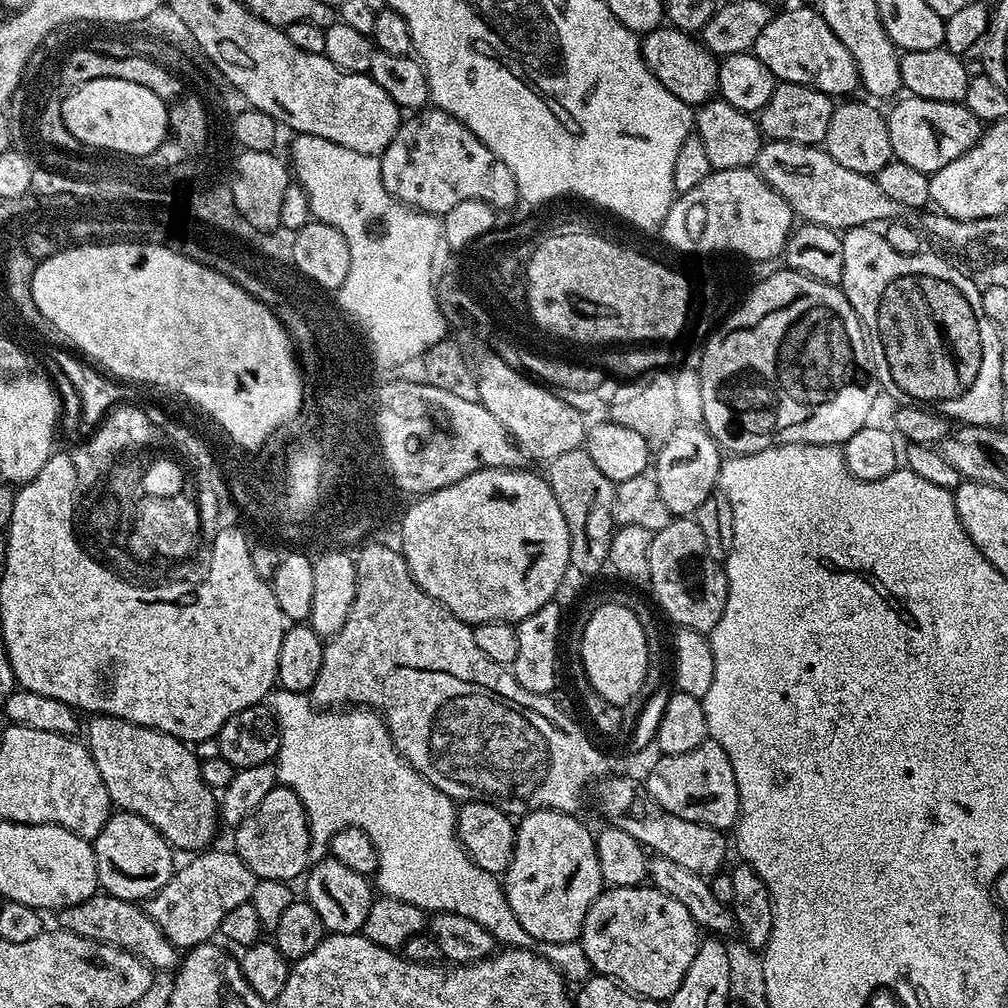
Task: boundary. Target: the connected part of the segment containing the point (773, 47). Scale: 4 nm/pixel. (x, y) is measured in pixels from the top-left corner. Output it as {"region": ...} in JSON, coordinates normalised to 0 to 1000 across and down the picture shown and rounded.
{"region":[[[809,7],[782,8],[779,12],[771,11],[766,20],[760,22],[756,34],[752,34],[745,51],[766,70],[766,74],[770,76],[771,80],[779,83],[804,85],[826,97],[844,96],[848,92],[845,90],[853,87],[853,74],[847,65],[847,58],[843,58],[843,50],[839,50],[839,46],[835,46],[835,42],[831,42],[831,34],[827,34],[827,30],[823,30],[823,26],[819,26],[816,16]]]}

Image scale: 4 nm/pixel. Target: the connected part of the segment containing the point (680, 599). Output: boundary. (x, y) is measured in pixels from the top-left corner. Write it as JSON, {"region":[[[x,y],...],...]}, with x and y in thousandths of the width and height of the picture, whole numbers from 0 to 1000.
{"region":[[[669,514],[665,522],[647,529],[645,538],[645,573],[643,574],[647,591],[655,598],[655,603],[668,615],[668,620],[684,623],[689,627],[705,628],[716,613],[722,596],[722,570],[718,568],[715,557],[704,554],[700,546],[700,534],[696,522],[688,514]]]}

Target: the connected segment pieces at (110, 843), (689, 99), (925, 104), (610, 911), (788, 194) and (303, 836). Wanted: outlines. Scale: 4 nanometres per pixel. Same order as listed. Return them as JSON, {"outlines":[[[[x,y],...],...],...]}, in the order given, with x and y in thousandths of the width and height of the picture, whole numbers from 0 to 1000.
{"outlines":[[[[116,805],[108,810],[94,833],[90,834],[95,852],[95,872],[104,886],[119,892],[143,895],[171,870],[173,842],[149,815],[131,806]]],[[[656,26],[648,32],[638,33],[635,42],[635,53],[639,55],[641,65],[677,101],[688,105],[702,102],[712,91],[712,69],[714,60],[689,35],[675,32],[666,26]]],[[[899,95],[880,112],[885,152],[900,164],[922,173],[934,168],[965,146],[974,130],[971,119],[955,103],[933,102]]],[[[643,877],[600,882],[582,905],[575,932],[592,967],[603,968],[631,987],[656,994],[676,977],[693,934],[693,920],[681,899]]],[[[762,139],[755,142],[748,166],[769,190],[776,192],[795,219],[812,225],[840,228],[869,224],[890,217],[895,210],[893,202],[871,186],[868,177],[827,161],[813,145]]],[[[276,780],[260,792],[256,799],[256,804],[252,804],[240,814],[239,817],[233,818],[234,838],[232,844],[244,859],[254,868],[255,873],[281,873],[283,875],[294,875],[294,872],[301,870],[307,864],[308,852],[306,853],[306,844],[312,840],[312,834],[308,823],[306,822],[306,809],[300,800],[300,792],[292,788],[292,784]]]]}

